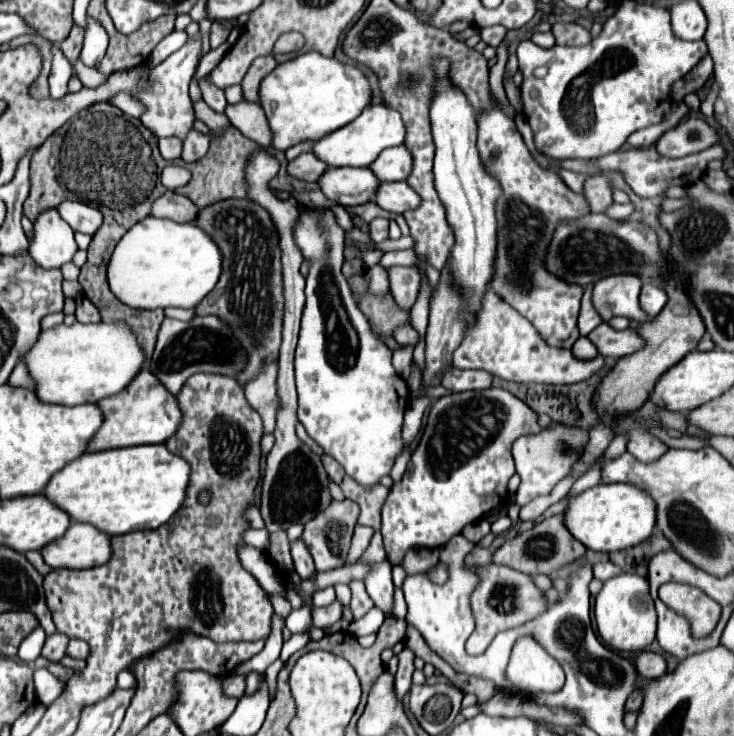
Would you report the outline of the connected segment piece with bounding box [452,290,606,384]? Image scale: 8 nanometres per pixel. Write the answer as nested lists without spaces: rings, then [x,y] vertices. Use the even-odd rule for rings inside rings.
[[[488,290],[488,298],[484,298],[484,314],[480,314],[480,326],[476,326],[476,330],[472,330],[472,334],[468,334],[464,338],[464,344],[460,344],[454,352],[454,368],[460,370],[486,370],[494,376],[500,376],[504,380],[512,380],[512,382],[542,382],[542,384],[576,384],[576,382],[584,382],[588,380],[592,374],[596,374],[598,370],[604,368],[606,358],[604,356],[596,356],[592,360],[578,360],[572,350],[566,348],[556,348],[546,344],[546,340],[538,334],[538,330],[524,318],[520,316],[510,304],[506,304],[500,296],[496,296],[496,292]]]

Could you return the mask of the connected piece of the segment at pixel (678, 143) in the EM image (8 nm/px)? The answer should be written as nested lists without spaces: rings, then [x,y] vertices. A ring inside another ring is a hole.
[[[688,118],[686,122],[678,124],[676,128],[664,132],[660,136],[660,140],[656,142],[656,148],[664,156],[680,158],[684,154],[694,154],[696,150],[705,150],[717,144],[718,141],[717,132],[706,121],[704,141],[704,120],[700,120],[700,118]]]

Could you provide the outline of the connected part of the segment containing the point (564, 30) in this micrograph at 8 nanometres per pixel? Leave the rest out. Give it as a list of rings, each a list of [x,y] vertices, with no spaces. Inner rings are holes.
[[[566,22],[552,24],[552,34],[556,36],[556,44],[584,44],[592,38],[584,26]]]

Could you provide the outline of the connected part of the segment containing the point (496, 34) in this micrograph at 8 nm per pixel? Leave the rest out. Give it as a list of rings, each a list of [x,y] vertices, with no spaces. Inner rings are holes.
[[[494,26],[494,28],[484,28],[484,42],[490,46],[498,46],[502,40],[502,34],[506,34],[506,30],[502,26]]]

